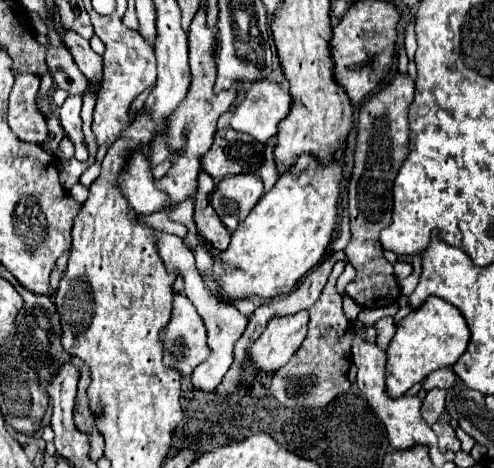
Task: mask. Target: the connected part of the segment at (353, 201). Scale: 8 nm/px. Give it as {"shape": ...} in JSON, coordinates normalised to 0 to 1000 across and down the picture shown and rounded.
{"shape":[[[804,158],[783,188],[759,201],[727,239],[727,295],[719,321],[719,359],[706,389],[706,466],[711,517],[698,530],[702,556],[723,590],[702,607],[702,632],[731,658],[775,658],[800,650],[812,632],[808,603],[796,585],[796,564],[775,547],[767,496],[791,479],[796,453],[796,389],[828,325],[828,226],[836,218],[836,175],[828,162]]]}

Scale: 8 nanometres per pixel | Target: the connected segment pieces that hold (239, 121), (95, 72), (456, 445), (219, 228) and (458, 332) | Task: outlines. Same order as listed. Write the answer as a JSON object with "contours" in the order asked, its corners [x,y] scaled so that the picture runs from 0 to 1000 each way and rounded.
{"contours":[[[[524,171],[524,179],[512,179],[476,231],[468,274],[536,308],[561,291],[561,269],[589,239],[589,222],[593,209],[585,197],[549,171]]],[[[132,68],[128,90],[140,98],[140,111],[148,115],[152,137],[176,167],[176,179],[180,179],[176,197],[196,192],[209,175],[209,124],[184,107],[176,85],[168,85],[164,77],[152,77],[152,68]]],[[[885,902],[885,906],[877,906],[877,923],[889,932],[893,966],[929,966],[933,962],[933,940],[925,936],[925,927],[913,910],[897,910]]],[[[419,368],[403,372],[403,397],[395,415],[395,479],[403,500],[423,513],[439,534],[460,534],[468,517],[468,496],[455,487],[447,466],[431,453],[431,440],[423,432],[427,410],[435,406],[435,389]]],[[[881,632],[864,637],[856,654],[804,692],[804,709],[783,748],[783,842],[808,850],[872,795],[917,782],[941,756],[949,718],[945,688],[929,658]]]]}

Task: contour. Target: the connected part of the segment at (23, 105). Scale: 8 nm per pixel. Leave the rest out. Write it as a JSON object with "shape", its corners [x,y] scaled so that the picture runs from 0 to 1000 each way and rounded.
{"shape":[[[63,158],[30,162],[18,222],[18,269],[51,303],[87,308],[99,295],[95,256],[71,226],[71,201],[79,192],[79,167]]]}

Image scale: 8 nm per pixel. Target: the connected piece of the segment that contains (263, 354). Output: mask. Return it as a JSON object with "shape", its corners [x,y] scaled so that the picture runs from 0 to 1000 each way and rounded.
{"shape":[[[609,662],[585,675],[553,675],[524,718],[524,726],[504,744],[504,761],[524,791],[557,795],[577,782],[593,752],[609,739],[621,718],[626,667]]]}

